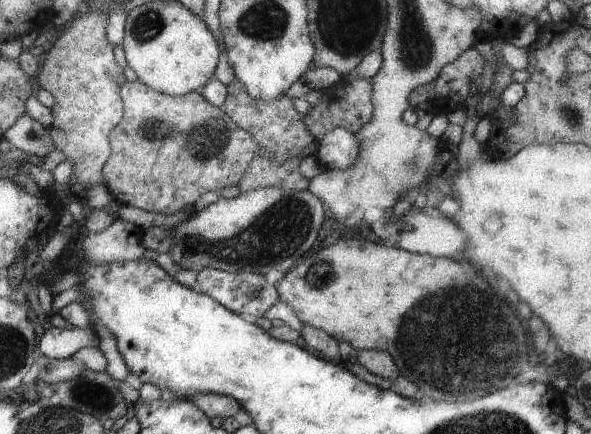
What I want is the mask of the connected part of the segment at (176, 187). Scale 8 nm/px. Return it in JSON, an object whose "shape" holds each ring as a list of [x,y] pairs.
{"shape":[[[136,80],[127,81],[121,92],[126,111],[121,122],[110,134],[113,154],[103,169],[108,189],[118,204],[141,206],[145,210],[151,210],[151,192],[155,184],[155,214],[174,215],[180,210],[193,207],[207,192],[245,184],[248,166],[262,153],[263,148],[256,138],[248,130],[241,128],[222,107],[209,102],[201,90],[173,96]]]}

